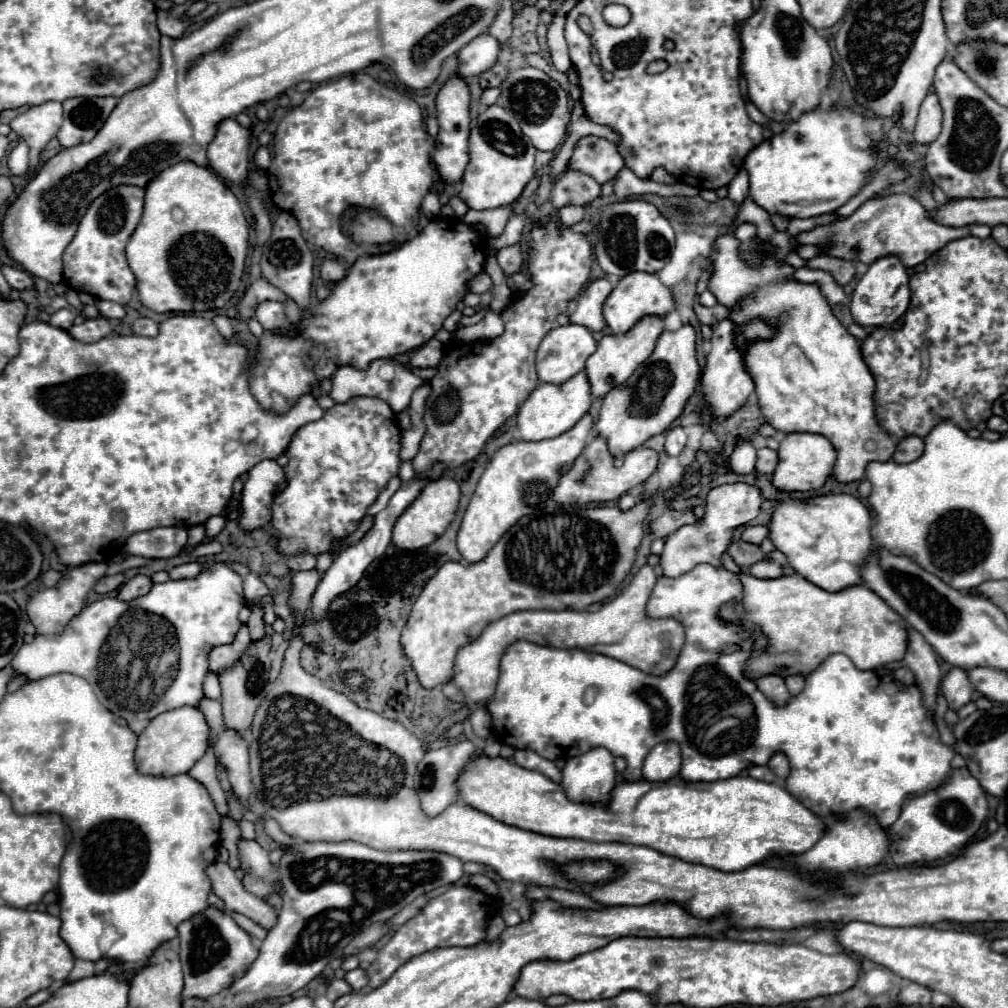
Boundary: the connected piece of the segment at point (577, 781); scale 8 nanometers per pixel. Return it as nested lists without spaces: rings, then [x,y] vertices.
[[[591,749],[567,761],[561,779],[563,791],[571,801],[591,801],[591,805],[607,805],[615,787],[613,755],[603,749]]]

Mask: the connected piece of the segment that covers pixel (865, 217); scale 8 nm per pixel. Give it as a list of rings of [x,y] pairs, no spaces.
[[[889,195],[889,197],[875,197],[865,201],[851,217],[839,219],[829,225],[815,227],[811,231],[799,233],[795,239],[799,243],[811,243],[821,247],[827,255],[839,257],[845,261],[863,261],[873,263],[885,255],[897,255],[905,267],[917,267],[923,263],[931,253],[939,251],[949,241],[959,237],[989,237],[991,227],[987,225],[963,225],[963,227],[945,227],[935,223],[927,211],[915,201],[911,195]]]

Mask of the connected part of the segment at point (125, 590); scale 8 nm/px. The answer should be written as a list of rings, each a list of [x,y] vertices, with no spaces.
[[[135,575],[133,579],[129,579],[121,589],[119,589],[119,599],[121,601],[133,601],[135,597],[141,597],[143,593],[151,591],[151,577],[147,575]]]

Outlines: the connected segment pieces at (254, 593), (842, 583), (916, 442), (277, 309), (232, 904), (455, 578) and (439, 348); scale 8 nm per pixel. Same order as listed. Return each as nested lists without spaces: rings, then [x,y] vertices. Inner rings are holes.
[[[235,563],[233,569],[237,569],[237,573],[243,577],[243,587],[245,587],[245,599],[247,599],[247,605],[253,605],[255,601],[263,599],[265,595],[269,595],[269,589],[267,585],[259,579],[259,575],[251,573],[245,565],[241,563]]]
[[[817,495],[777,501],[771,511],[769,539],[787,557],[787,563],[825,591],[841,591],[861,583],[859,567],[873,549],[869,509],[853,495]]]
[[[905,437],[897,445],[893,461],[905,465],[905,463],[917,461],[921,455],[923,455],[923,439],[919,439],[919,437]]]
[[[279,301],[259,303],[259,307],[255,311],[255,317],[265,329],[287,329],[289,327],[289,321],[283,313],[283,305]]]
[[[213,863],[207,869],[207,875],[213,883],[213,893],[225,901],[229,911],[237,911],[249,917],[267,931],[271,929],[271,925],[275,925],[275,909],[269,907],[263,899],[249,893],[227,863]]]
[[[645,497],[625,513],[621,513],[617,507],[557,507],[553,513],[539,511],[521,517],[519,523],[513,525],[511,531],[507,531],[499,539],[499,543],[495,543],[485,559],[471,565],[465,565],[461,561],[447,561],[445,565],[441,565],[413,603],[411,615],[401,633],[401,645],[405,649],[405,655],[413,661],[413,669],[419,675],[421,685],[435,687],[451,679],[451,667],[457,649],[475,639],[491,621],[525,609],[583,611],[597,601],[613,597],[635,561],[637,547],[643,537],[643,519],[649,513],[649,505],[651,499]]]
[[[431,339],[423,347],[415,349],[411,355],[413,367],[437,367],[443,357],[443,343],[437,339]]]

